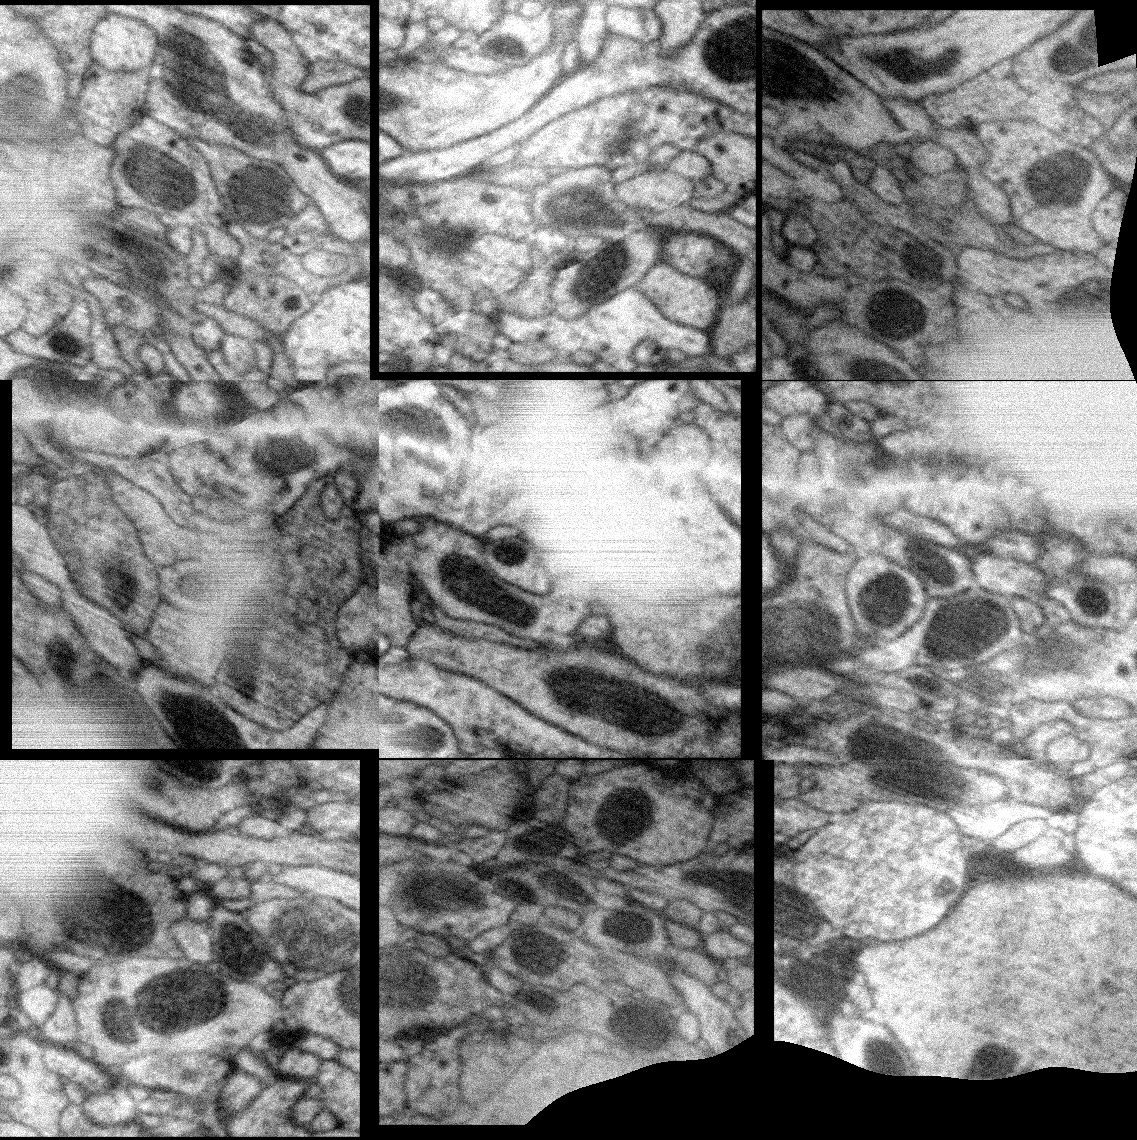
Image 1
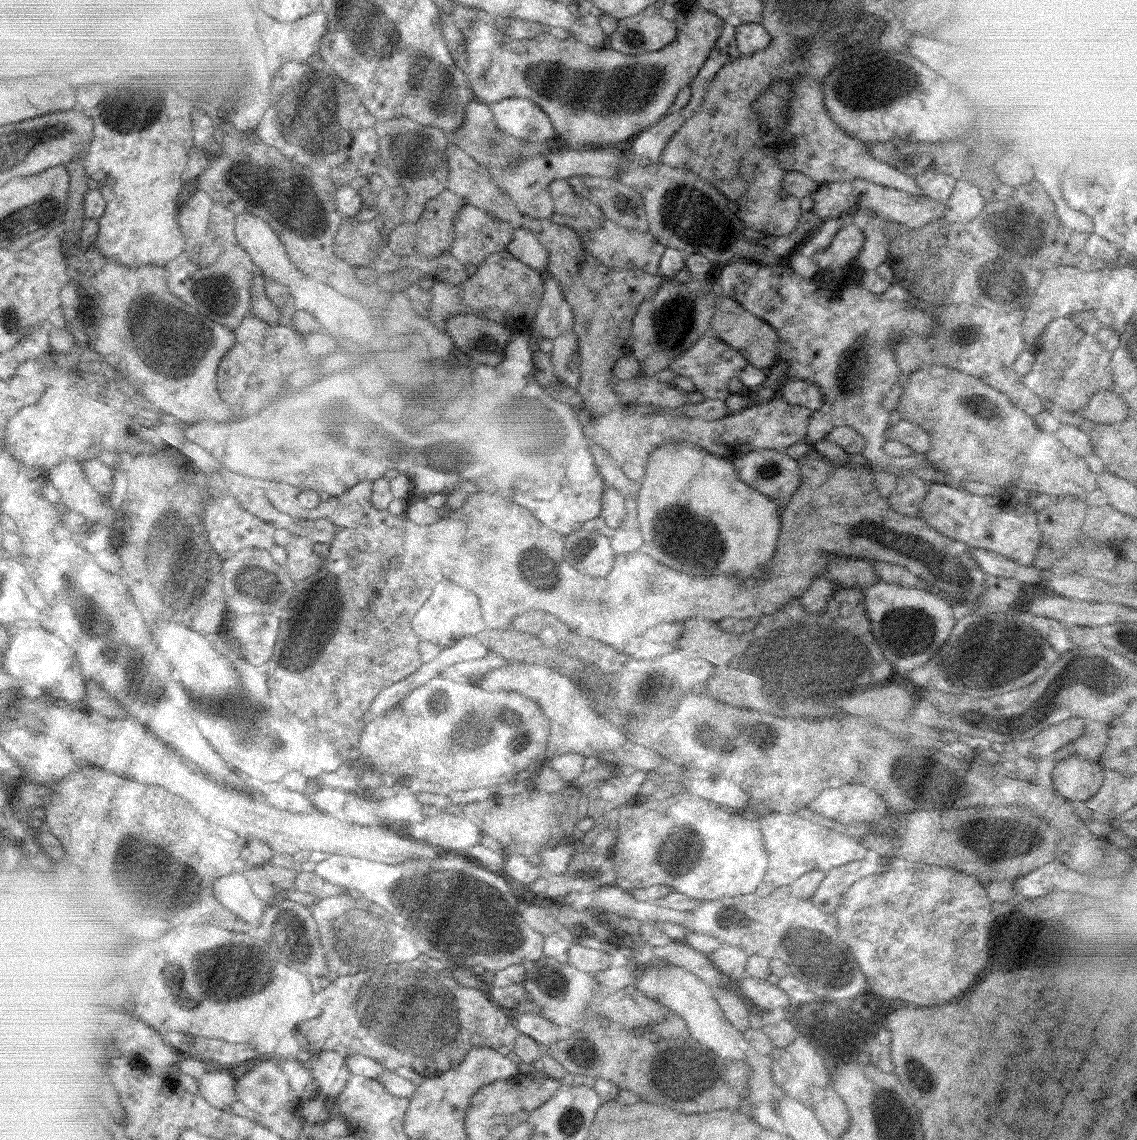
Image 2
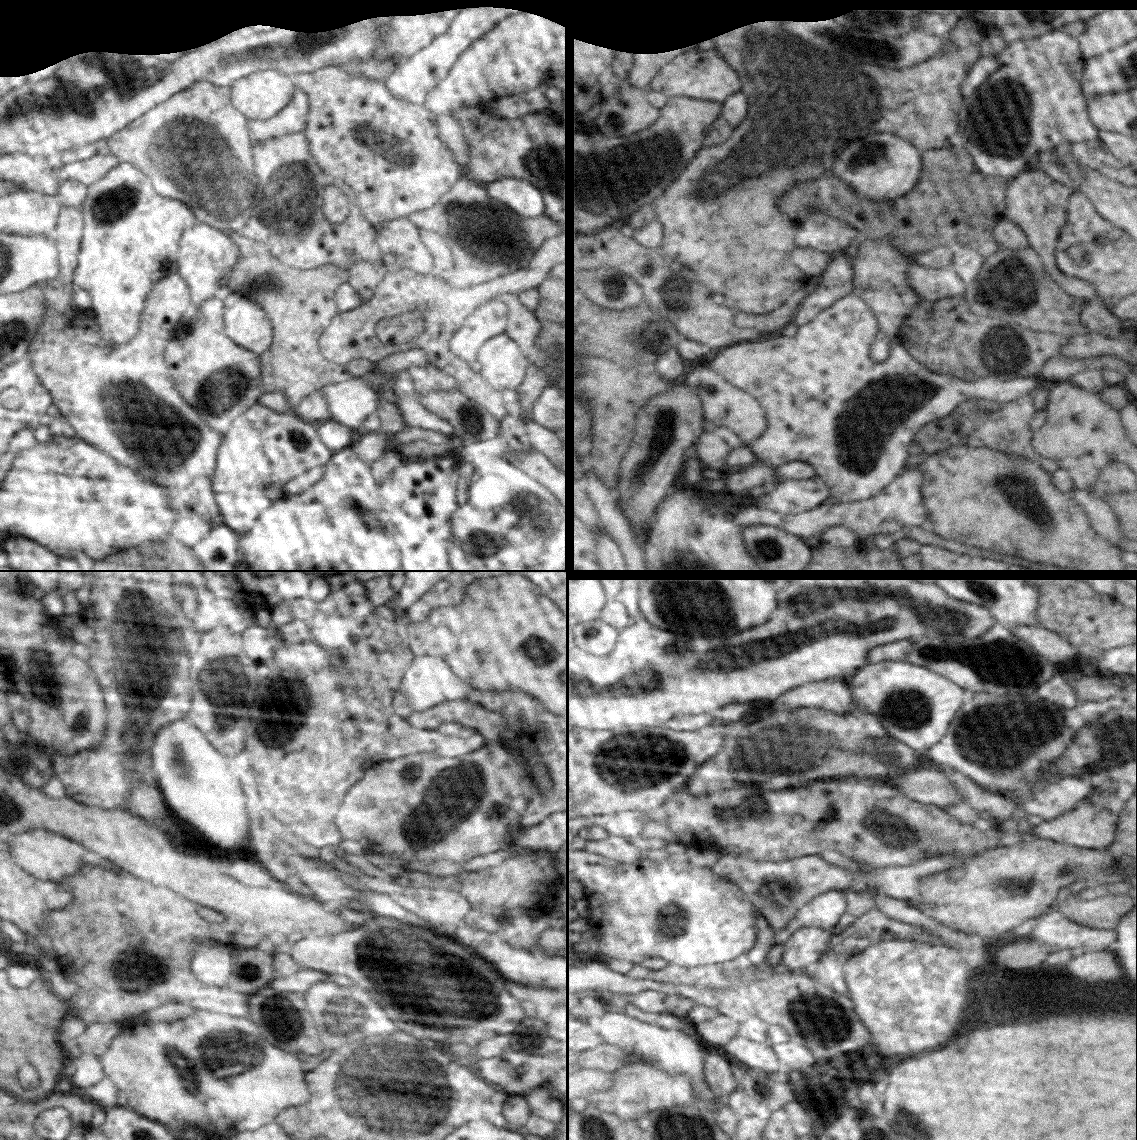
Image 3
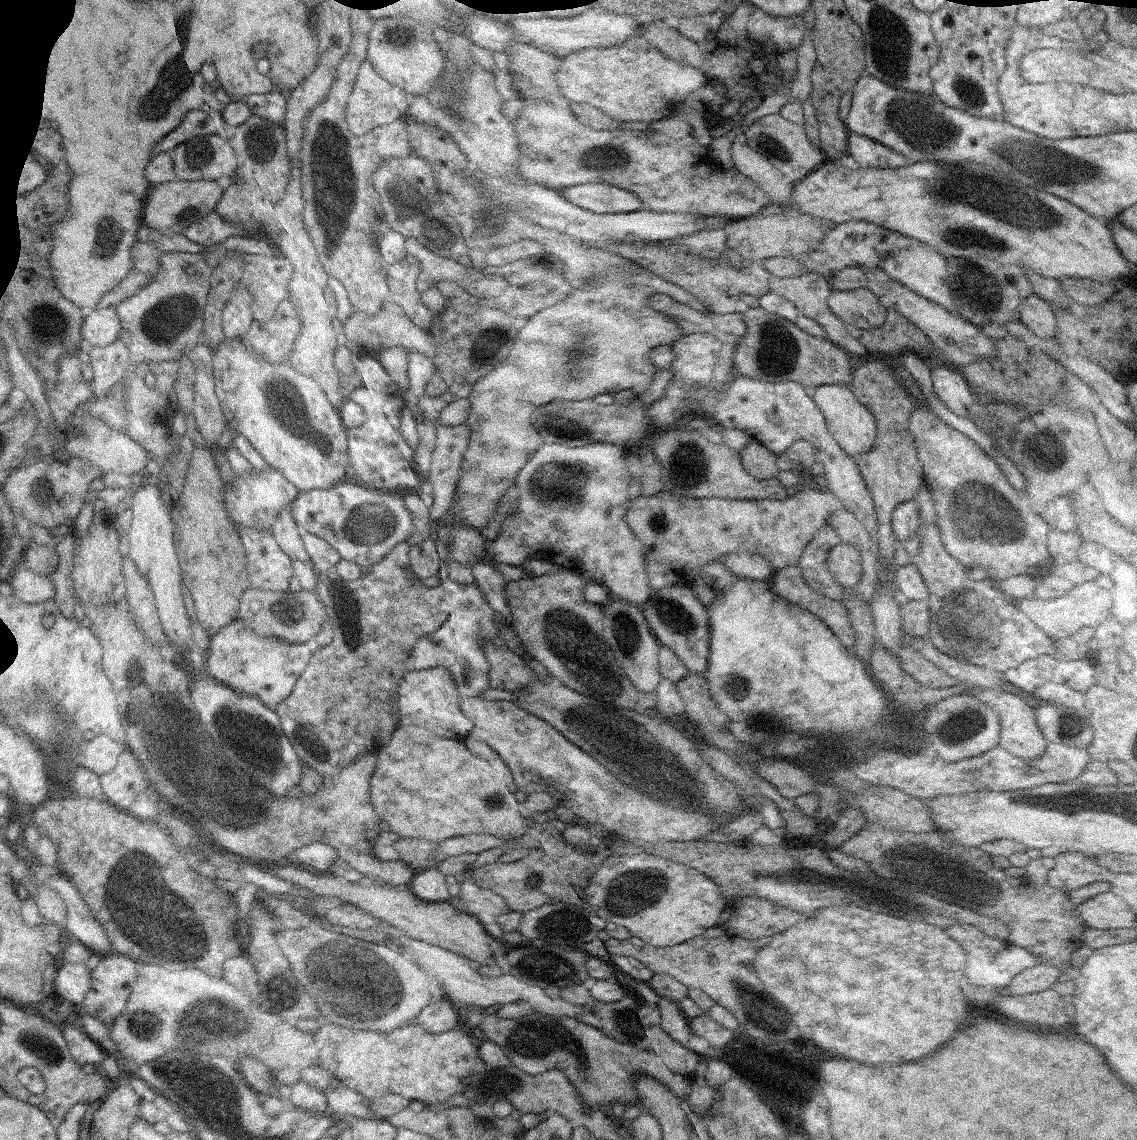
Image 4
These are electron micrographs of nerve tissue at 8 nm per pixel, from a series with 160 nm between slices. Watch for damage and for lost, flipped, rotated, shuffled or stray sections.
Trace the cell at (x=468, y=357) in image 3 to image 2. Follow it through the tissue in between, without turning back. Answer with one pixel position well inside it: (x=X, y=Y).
(x=478, y=235)

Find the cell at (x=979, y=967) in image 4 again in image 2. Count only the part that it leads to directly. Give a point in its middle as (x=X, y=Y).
(x=1054, y=876)

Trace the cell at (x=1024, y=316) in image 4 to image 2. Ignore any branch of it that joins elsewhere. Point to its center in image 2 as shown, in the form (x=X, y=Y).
(x=967, y=202)

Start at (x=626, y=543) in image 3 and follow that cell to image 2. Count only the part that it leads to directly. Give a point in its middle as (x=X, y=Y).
(x=628, y=539)

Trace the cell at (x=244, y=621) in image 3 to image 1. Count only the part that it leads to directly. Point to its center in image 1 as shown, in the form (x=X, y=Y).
(x=163, y=540)

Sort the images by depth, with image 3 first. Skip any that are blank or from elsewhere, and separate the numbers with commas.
3, 2, 1, 4

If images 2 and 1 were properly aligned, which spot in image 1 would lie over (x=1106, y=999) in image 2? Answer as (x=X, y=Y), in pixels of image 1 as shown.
(x=1076, y=908)

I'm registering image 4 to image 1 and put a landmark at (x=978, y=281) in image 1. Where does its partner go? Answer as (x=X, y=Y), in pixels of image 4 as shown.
(x=1132, y=423)

